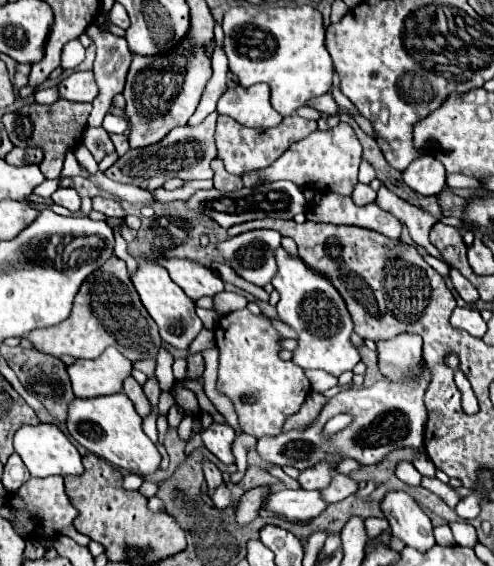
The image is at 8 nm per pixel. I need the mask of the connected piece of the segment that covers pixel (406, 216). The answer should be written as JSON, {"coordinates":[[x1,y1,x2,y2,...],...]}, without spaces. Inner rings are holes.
{"coordinates":[[383,183,377,191,377,199,375,203,379,207,383,207,385,211,391,211,399,221,403,221,413,237,413,241,417,245,423,245,431,255,435,255,437,259,441,259,439,251,429,243,429,229,433,227,433,223,437,221,445,221,445,224,452,225,458,229,462,229,463,222,456,217,443,217,443,219,435,219,431,213,427,211,421,211,421,207,415,207,411,203,407,203,405,199,397,197,393,191,389,191]]}

